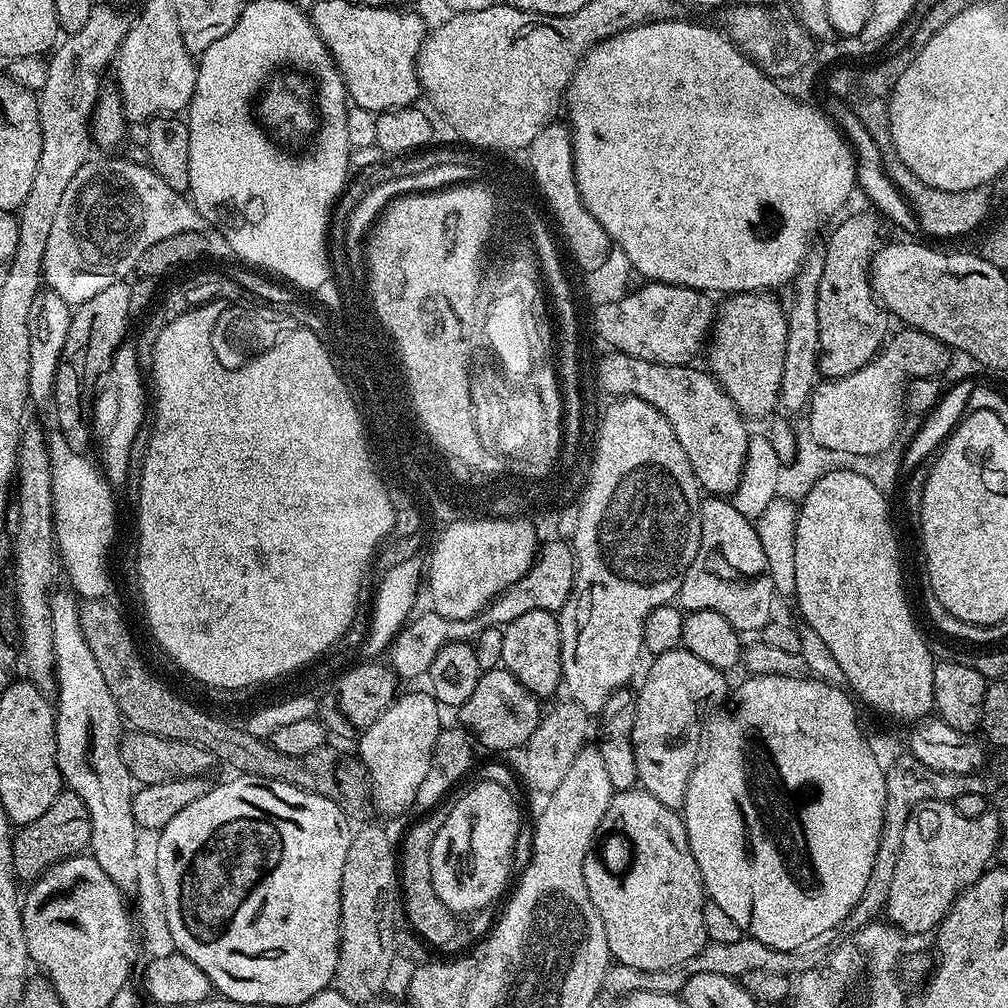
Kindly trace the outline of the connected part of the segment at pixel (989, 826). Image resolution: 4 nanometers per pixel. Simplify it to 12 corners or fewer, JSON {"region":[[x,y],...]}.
{"region":[[914,806],[887,919],[931,933],[988,871],[995,811]]}

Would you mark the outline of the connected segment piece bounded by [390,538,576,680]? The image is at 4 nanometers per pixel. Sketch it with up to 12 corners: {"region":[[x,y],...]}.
{"region":[[550,538],[522,578],[465,620],[413,615],[390,645],[397,677],[423,677],[450,642],[530,610],[559,613],[576,555]]}

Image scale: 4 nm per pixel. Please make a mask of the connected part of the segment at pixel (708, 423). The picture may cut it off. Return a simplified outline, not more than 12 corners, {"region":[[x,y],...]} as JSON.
{"region":[[615,350],[596,376],[670,422],[696,483],[731,494],[745,417],[711,371]]}

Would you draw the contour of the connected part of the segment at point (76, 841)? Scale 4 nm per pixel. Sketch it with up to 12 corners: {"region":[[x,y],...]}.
{"region":[[62,790],[13,835],[17,881],[91,843],[88,808]]}

